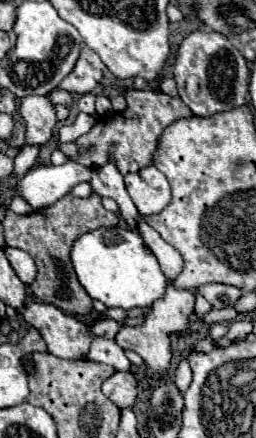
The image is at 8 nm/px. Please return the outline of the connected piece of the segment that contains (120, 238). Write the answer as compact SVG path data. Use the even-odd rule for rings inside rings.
M128 226L100 228L80 236L72 248L72 264L80 284L94 298L108 308L130 310L134 306L148 310L166 292L170 280L158 266L156 256L146 248L144 240ZM114 232L114 238L112 238Z

